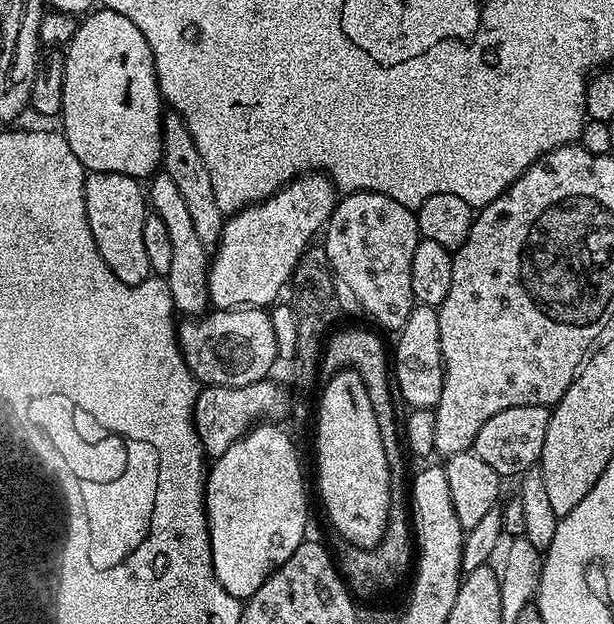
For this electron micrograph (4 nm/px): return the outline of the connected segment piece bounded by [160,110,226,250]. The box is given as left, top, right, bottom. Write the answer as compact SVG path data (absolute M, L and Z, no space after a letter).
M171 110L163 113L160 121L162 126L162 154L160 162L162 170L174 178L178 191L182 194L186 206L190 210L190 218L194 221L194 231L198 238L210 250L220 243L220 232L224 229L226 213L218 210L218 202L214 198L214 182L210 182L210 170L206 170L206 162L202 162L202 154L198 154L198 146L194 146L194 138L190 138L190 130L186 130L186 122Z

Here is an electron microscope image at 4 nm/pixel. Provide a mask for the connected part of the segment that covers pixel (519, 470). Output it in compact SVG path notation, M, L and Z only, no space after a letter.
M543 404L514 406L510 410L502 410L494 414L494 418L490 418L490 422L482 426L482 430L478 430L471 451L491 466L501 478L519 477L539 465L542 442L546 442L546 426L550 426L551 417L551 411Z

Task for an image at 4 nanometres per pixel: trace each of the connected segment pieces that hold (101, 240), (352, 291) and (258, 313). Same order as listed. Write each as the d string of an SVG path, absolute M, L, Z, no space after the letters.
M88 172L84 178L84 197L90 234L94 234L98 254L102 254L106 266L114 270L114 278L127 284L140 284L148 279L152 267L146 259L146 246L142 242L146 192L141 181L126 174Z
M350 192L337 199L332 215L323 229L323 236L322 247L328 255L328 263L335 279L348 287L349 294L360 303L361 310L384 328L398 330L406 326L406 318L410 318L410 310L414 307L410 262L414 262L414 250L422 238L415 211L402 206L402 202L394 202L394 198L386 198L386 194Z
M225 308L211 315L188 318L179 325L178 335L184 365L204 386L250 386L250 382L265 379L278 364L274 325L264 308Z

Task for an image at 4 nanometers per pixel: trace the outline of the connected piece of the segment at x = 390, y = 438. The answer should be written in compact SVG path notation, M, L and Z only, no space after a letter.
M344 328L341 332L333 331L327 337L322 349L322 368L328 374L339 372L341 369L352 369L362 378L366 388L366 394L370 394L370 406L374 410L374 418L378 418L378 434L382 434L382 450L386 450L386 466L392 464L392 448L402 447L402 436L398 431L398 408L393 403L389 408L380 408L380 392L394 392L393 385L390 383L390 352L384 349L384 344L368 328Z

